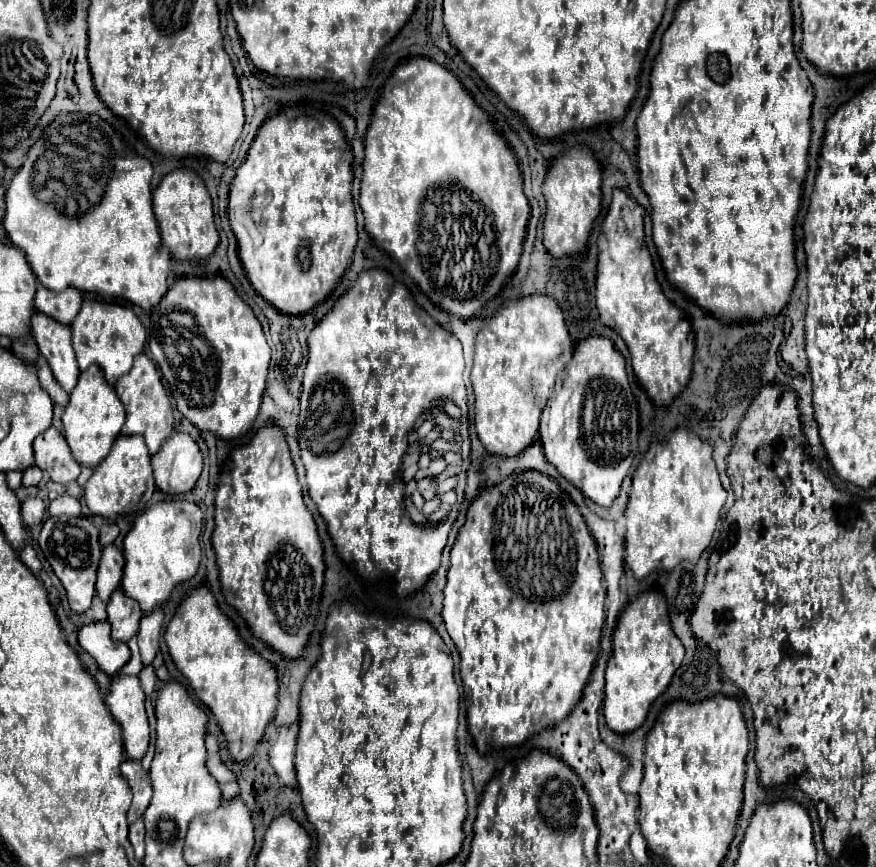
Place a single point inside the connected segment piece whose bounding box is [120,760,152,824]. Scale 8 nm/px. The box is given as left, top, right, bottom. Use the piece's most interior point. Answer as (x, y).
(137, 779)

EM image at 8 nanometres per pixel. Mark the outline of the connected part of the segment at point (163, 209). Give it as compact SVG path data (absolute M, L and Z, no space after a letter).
M178 168L168 172L152 194L154 214L158 220L162 244L168 246L174 258L192 260L208 258L218 246L218 232L214 226L212 200L206 190L204 180L190 168Z

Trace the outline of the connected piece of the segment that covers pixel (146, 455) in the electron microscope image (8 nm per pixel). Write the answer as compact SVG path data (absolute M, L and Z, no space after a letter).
M118 436L108 456L94 468L92 478L84 484L84 500L92 514L114 520L122 512L128 510L132 502L148 502L156 490L152 468L150 468L150 452L144 444L142 436Z

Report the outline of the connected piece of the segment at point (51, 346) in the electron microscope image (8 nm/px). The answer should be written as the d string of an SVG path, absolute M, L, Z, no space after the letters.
M34 312L30 318L30 330L38 354L48 362L58 384L70 394L80 376L80 368L72 350L70 326L64 326L58 320L52 320L40 312Z

